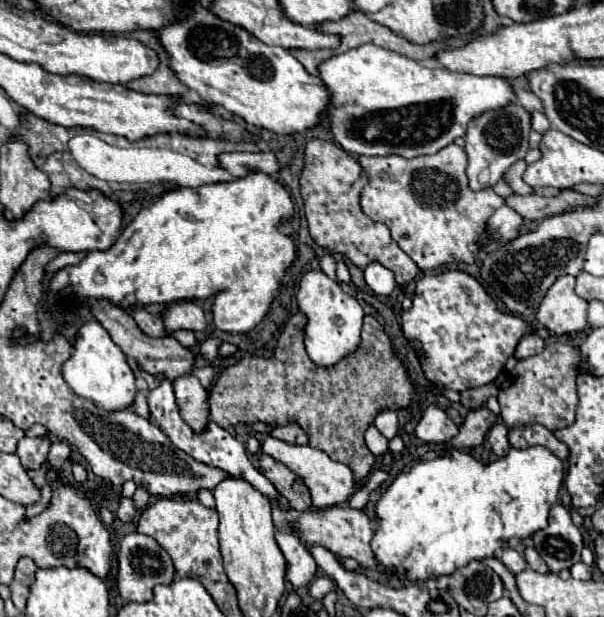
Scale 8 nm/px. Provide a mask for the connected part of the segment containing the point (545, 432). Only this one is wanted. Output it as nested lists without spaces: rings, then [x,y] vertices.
[[[534,424],[534,426],[520,426],[510,430],[510,446],[512,448],[530,448],[530,446],[544,446],[560,460],[568,458],[568,446],[560,442],[548,428]]]

